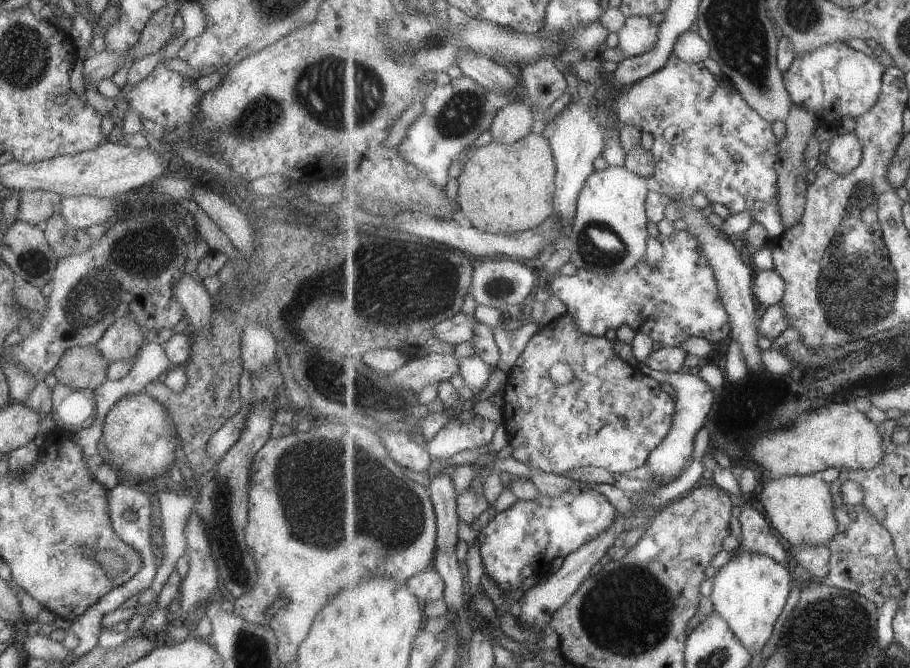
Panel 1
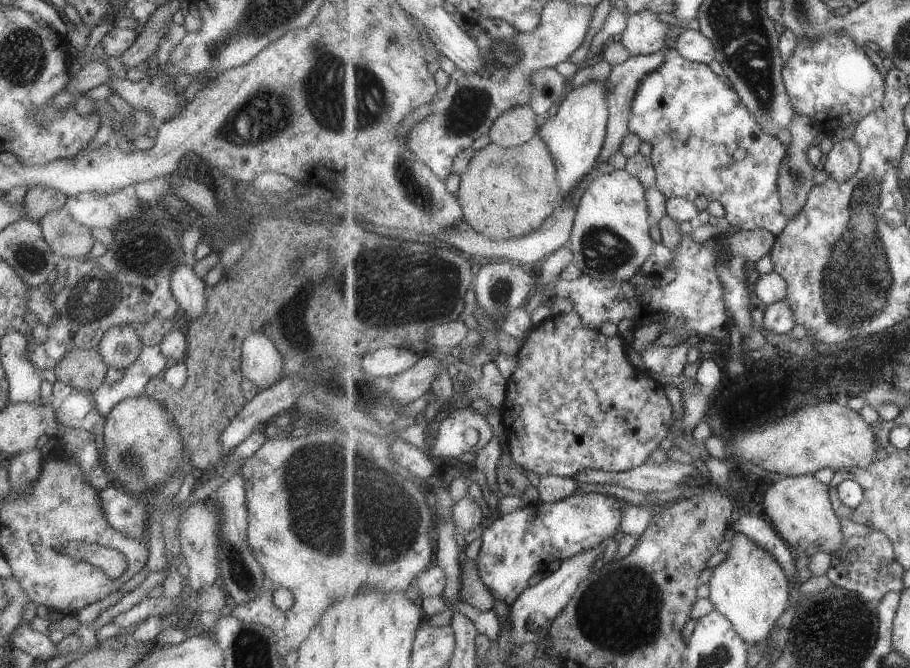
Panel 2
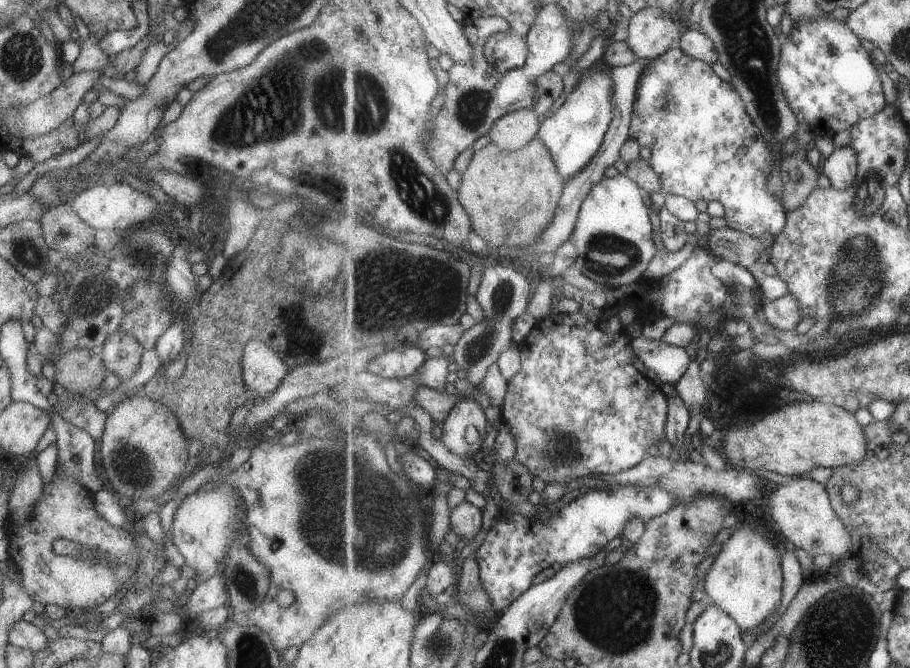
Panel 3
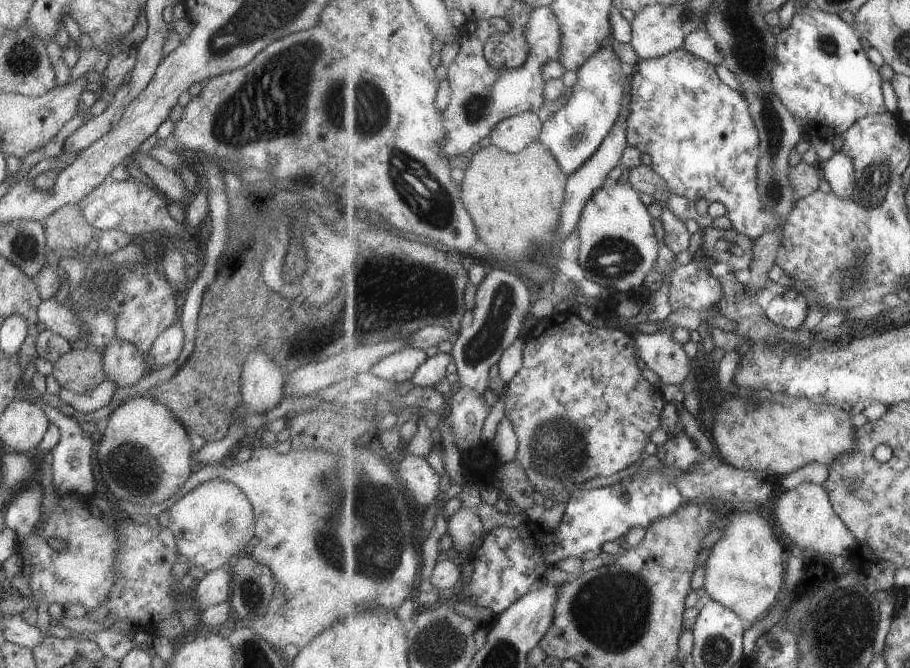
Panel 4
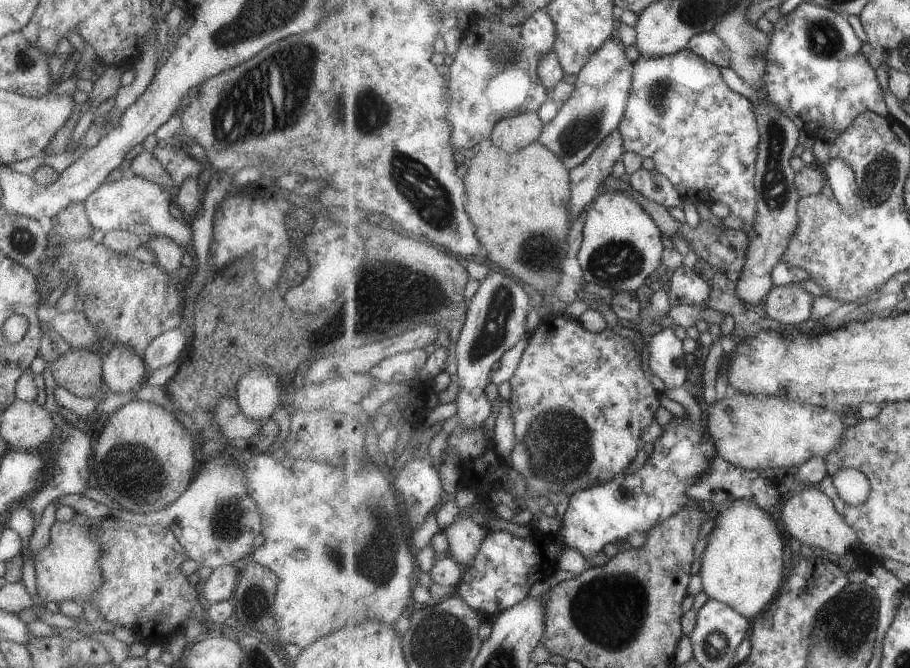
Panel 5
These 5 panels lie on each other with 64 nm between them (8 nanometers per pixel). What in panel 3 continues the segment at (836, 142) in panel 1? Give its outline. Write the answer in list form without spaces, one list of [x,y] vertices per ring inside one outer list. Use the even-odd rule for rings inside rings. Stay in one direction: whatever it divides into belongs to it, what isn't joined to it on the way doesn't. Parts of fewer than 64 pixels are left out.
[[[850,144],[836,149],[826,158],[823,170],[834,188],[848,190],[858,180],[859,164],[860,157],[858,156],[858,152]]]

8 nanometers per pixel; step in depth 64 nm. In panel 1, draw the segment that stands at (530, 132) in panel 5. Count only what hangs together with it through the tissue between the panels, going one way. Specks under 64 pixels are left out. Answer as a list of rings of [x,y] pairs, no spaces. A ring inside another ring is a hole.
[[[512,102],[497,115],[491,129],[495,140],[504,143],[518,143],[528,137],[536,120],[531,106]]]

